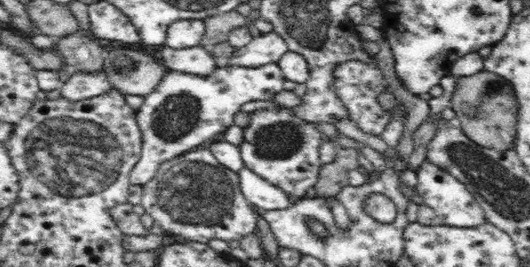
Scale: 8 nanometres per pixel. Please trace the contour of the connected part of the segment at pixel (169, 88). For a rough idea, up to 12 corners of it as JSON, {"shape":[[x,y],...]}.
{"shape":[[277,63],[169,71],[136,111],[131,184],[222,140],[245,102],[284,90]]}

